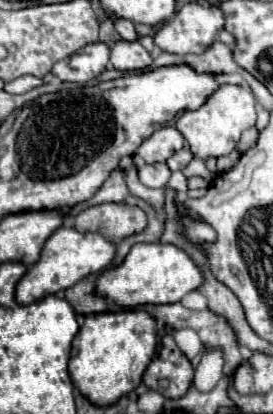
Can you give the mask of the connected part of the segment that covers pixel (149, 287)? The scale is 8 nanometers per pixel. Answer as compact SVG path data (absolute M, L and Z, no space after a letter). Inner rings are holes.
M137 243L119 267L107 269L97 279L97 295L109 297L121 307L145 303L177 303L203 285L203 271L179 247L169 243Z

